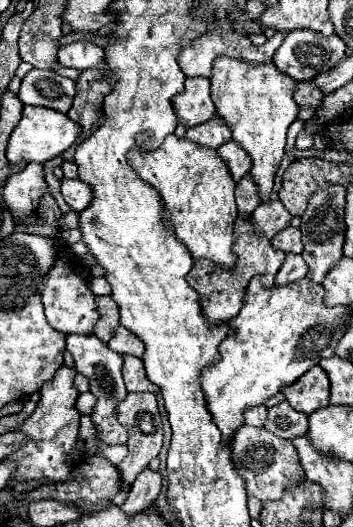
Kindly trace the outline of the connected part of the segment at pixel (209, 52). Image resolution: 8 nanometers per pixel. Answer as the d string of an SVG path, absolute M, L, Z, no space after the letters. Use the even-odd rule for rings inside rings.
M224 21L224 25L220 25L220 29L216 31L208 31L206 35L198 37L196 41L192 41L188 47L184 47L180 51L180 57L178 57L178 65L180 69L184 71L186 77L210 77L210 71L212 71L212 61L220 55L228 55L228 57L240 57L240 59L246 59L246 61L268 61L272 59L272 55L276 53L276 49L280 47L280 43L284 41L284 37L288 33L274 33L272 39L268 39L262 47L256 47L252 45L252 41L238 33L232 25L234 21Z

